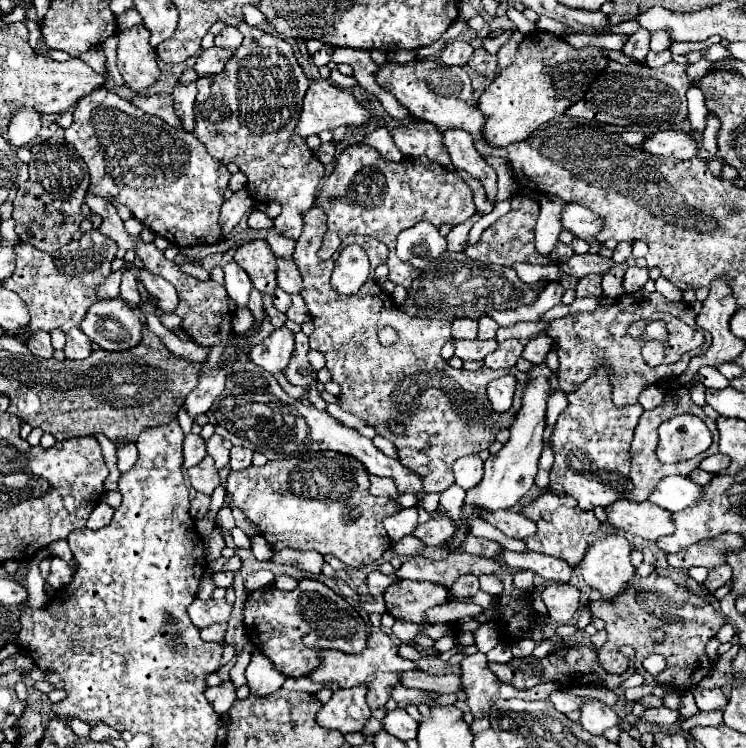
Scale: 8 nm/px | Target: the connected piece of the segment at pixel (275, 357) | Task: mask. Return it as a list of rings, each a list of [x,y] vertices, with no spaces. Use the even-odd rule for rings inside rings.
[[[283,326],[277,328],[267,340],[263,340],[263,344],[257,344],[249,352],[249,360],[265,368],[269,374],[283,374],[289,364],[293,348],[293,332]]]

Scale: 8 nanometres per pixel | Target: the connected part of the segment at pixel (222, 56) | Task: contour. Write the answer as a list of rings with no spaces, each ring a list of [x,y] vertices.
[[[209,48],[199,54],[193,68],[199,78],[209,76],[209,74],[219,74],[219,72],[223,72],[223,66],[231,56],[233,56],[233,52],[227,52],[223,48]]]

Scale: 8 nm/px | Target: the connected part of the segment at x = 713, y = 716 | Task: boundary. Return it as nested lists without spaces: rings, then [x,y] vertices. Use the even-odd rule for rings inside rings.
[[[711,710],[711,712],[697,712],[695,716],[691,716],[689,720],[685,720],[681,724],[681,730],[689,732],[689,728],[695,728],[695,726],[715,726],[715,724],[721,724],[721,718],[723,716],[723,710]]]

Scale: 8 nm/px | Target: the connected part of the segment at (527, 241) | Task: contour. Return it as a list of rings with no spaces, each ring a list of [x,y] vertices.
[[[515,194],[511,198],[511,206],[513,208],[503,218],[499,218],[493,226],[489,226],[481,234],[481,238],[465,250],[467,256],[479,262],[487,262],[487,264],[513,264],[513,262],[549,264],[547,258],[535,250],[535,244],[533,244],[533,232],[539,218],[539,204],[535,200],[527,200],[527,196],[523,194]]]

